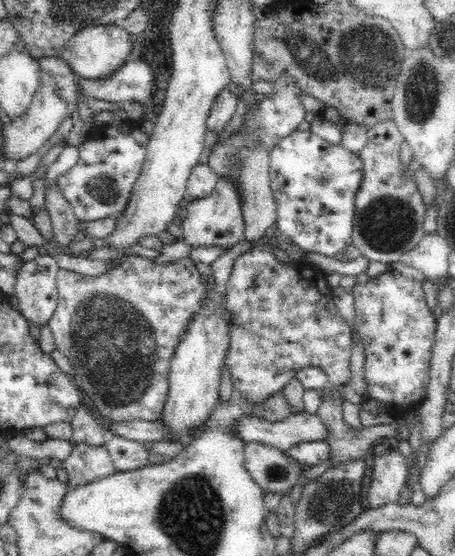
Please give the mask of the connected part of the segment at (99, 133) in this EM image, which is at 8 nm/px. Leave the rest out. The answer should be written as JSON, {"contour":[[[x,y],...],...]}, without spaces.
{"contour":[[[121,124],[121,127],[105,126],[93,129],[89,137],[77,147],[79,150],[77,163],[71,165],[67,171],[59,174],[54,183],[57,184],[57,188],[59,188],[63,198],[68,201],[75,218],[79,222],[85,223],[96,221],[96,219],[117,217],[123,212],[123,209],[128,205],[133,183],[143,167],[149,139],[150,136],[144,134],[140,128],[133,129],[133,127],[129,127],[127,129],[127,125]]]}

